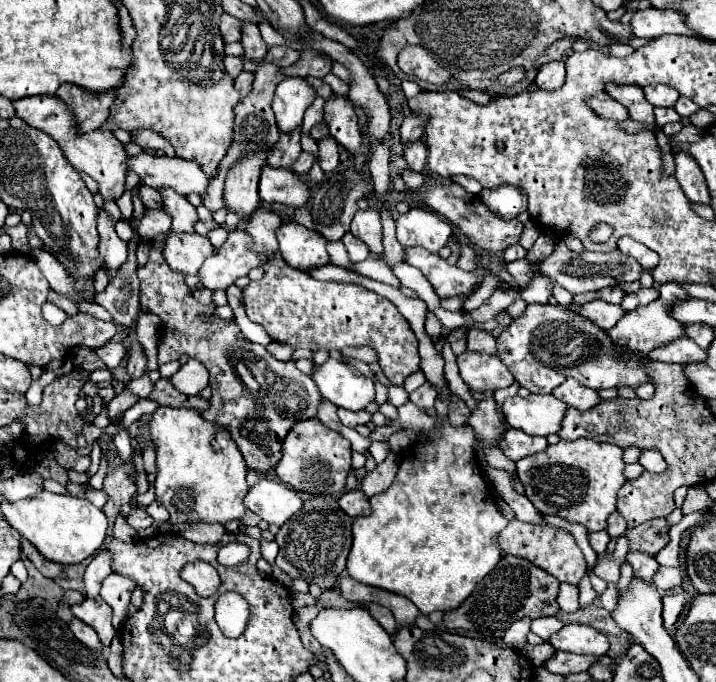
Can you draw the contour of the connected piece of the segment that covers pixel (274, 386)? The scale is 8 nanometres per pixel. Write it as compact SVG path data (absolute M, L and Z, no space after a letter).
M158 235L152 241L152 251L150 251L150 261L146 267L138 269L138 277L140 277L140 303L156 313L162 319L162 339L158 343L158 363L168 363L168 361L176 361L180 355L188 355L194 357L198 361L202 361L202 365L210 371L210 387L212 387L212 397L210 397L210 409L202 411L202 417L208 421L214 421L218 425L224 425L232 439L236 441L240 453L246 459L246 467L258 473L266 473L270 471L282 455L282 441L284 435L290 431L290 427L296 421L302 419L310 419L316 417L316 407L322 401L316 383L312 381L310 375L304 375L302 371L296 369L294 361L278 361L274 359L262 345L256 345L252 341L248 341L242 331L238 329L238 325L234 321L222 321L222 319L208 319L202 321L200 315L210 315L214 311L216 305L204 307L200 305L192 295L188 285L184 283L184 275L182 273L174 273L168 263L162 257L162 239L166 235Z

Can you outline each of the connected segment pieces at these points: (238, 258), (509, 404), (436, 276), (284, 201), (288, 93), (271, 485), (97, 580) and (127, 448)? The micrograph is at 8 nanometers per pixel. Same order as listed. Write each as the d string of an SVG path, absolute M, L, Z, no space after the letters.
M236 227L234 231L228 231L224 245L216 249L208 261L204 261L198 279L200 285L210 291L226 291L238 277L248 275L248 271L258 265L258 255L248 249L248 233L242 227Z
M514 395L504 403L502 411L510 427L546 437L562 429L566 405L554 395L528 395L524 399Z
M420 247L406 249L406 263L410 263L412 267L424 273L424 277L432 283L440 299L456 297L456 295L462 295L462 297L472 295L472 291L482 285L484 275L488 273L482 265L478 265L472 273L462 271L456 265L448 265L436 253L428 253L426 249L420 249Z
M264 165L260 175L260 199L286 207L304 207L310 199L310 187L296 173Z
M288 77L276 87L272 109L282 133L294 131L304 117L304 111L316 99L316 91L300 77Z
M272 479L260 481L250 489L244 503L250 511L260 515L260 519L276 527L282 527L302 507L302 499L292 487Z
M104 549L104 551L100 551L100 553L90 561L90 565L86 567L86 573L84 573L86 597L98 597L102 579L108 577L110 573L112 573L112 555L110 555L108 549Z
M118 429L116 435L112 437L112 441L114 441L120 457L122 457L126 463L132 463L132 453L134 453L134 449L132 449L132 445L130 445L128 431L126 431L126 429Z

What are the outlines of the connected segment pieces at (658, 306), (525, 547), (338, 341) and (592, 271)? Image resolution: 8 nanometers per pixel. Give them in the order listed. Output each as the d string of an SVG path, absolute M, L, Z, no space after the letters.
M664 283L660 287L660 297L650 303L648 307L640 307L636 311L630 311L626 313L618 325L614 325L610 331L608 331L608 337L612 337L612 343L618 347L618 349L624 349L626 353L632 353L632 355L648 355L652 349L668 343L668 341L676 341L680 337L684 337L684 329L682 329L682 323L678 323L676 319L670 317L668 309L670 305L676 301L676 299L686 299L688 293L678 287L676 283Z
M512 519L502 531L500 531L500 547L508 555L516 555L522 559L532 561L536 567L544 569L552 577L556 577L560 583L572 583L578 585L584 571L586 571L586 561L584 555L572 537L570 531L566 529L556 529L550 525L528 525L522 521Z
M274 253L264 265L262 279L250 281L242 293L250 321L262 325L274 341L310 351L340 351L344 347L368 345L376 351L378 363L392 385L402 385L410 373L420 369L416 335L408 321L398 313L394 303L360 285L316 281L310 275L292 269L280 253Z
M560 239L560 243L556 243L552 255L548 255L544 259L544 263L540 265L540 271L544 271L550 279L560 283L570 293L586 293L586 291L604 289L604 287L610 287L610 285L616 285L616 283L638 281L640 273L642 273L642 267L636 259L624 255L620 249L614 249L614 251L608 251L608 253L592 253L592 251L574 253Z

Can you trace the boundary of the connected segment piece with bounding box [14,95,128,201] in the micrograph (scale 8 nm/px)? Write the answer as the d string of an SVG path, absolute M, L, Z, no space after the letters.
M54 95L24 97L20 101L14 101L14 109L16 109L16 117L20 117L28 125L44 131L46 135L50 135L60 145L66 159L70 161L70 165L76 171L88 173L98 183L98 193L104 197L104 201L120 199L120 195L126 191L126 171L128 171L126 151L124 151L122 143L110 131L96 129L88 135L80 135L76 129L72 111L64 105L64 101L60 101Z

